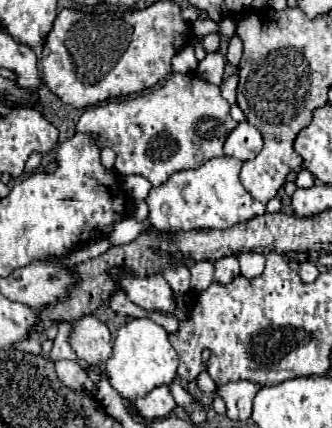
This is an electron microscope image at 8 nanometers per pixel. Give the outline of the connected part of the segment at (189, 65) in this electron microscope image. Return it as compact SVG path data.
M184 47L172 59L172 73L190 73L190 71L196 71L196 67L198 67L198 61L194 57L192 47Z

